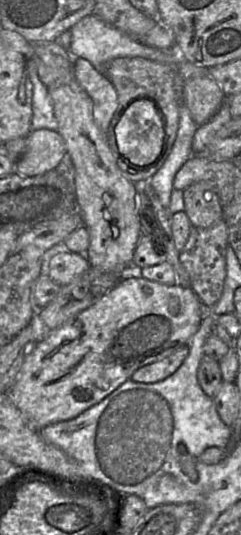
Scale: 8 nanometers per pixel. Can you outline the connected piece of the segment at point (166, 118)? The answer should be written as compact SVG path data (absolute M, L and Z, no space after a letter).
M132 57L115 58L104 65L104 75L115 88L117 105L123 106L122 111L126 111L129 104L136 99L146 98L154 103L164 130L163 144L159 155L162 159L167 158L176 139L184 81L190 78L209 76L208 68L204 66L186 60L180 60L178 65L178 69L174 70L169 64Z

